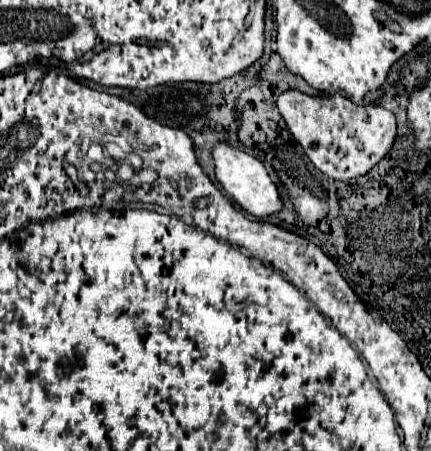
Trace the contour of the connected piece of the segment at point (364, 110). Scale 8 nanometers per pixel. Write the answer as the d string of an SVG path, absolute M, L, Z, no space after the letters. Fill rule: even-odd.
M289 89L277 97L277 107L291 135L303 147L311 163L331 179L355 179L365 175L391 149L395 139L395 117L379 105L357 105L343 95L307 95Z

